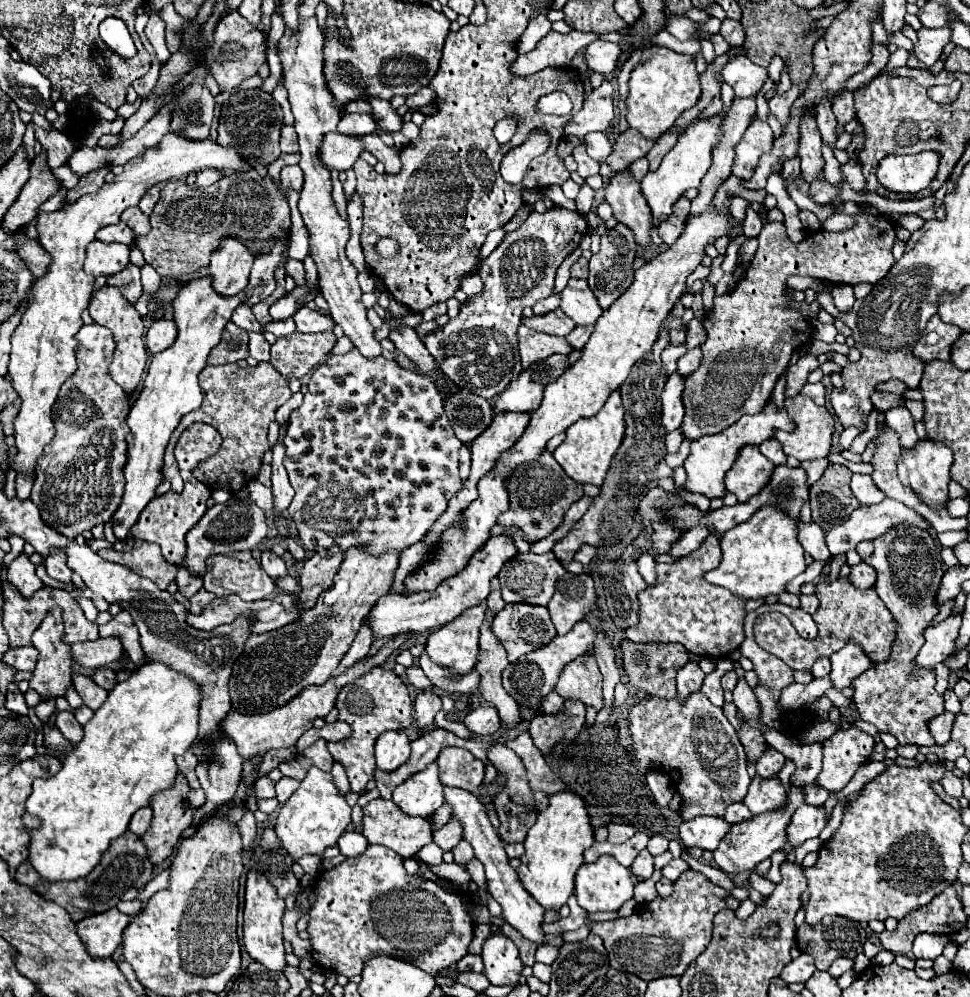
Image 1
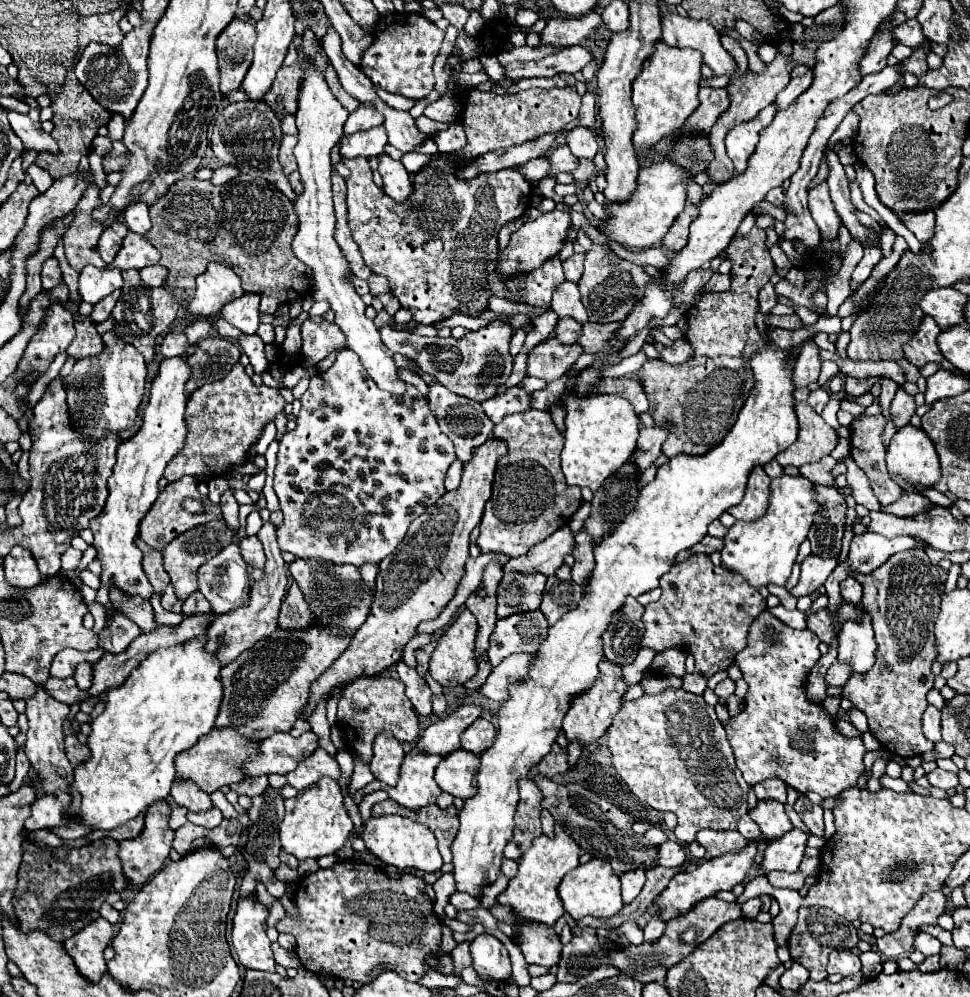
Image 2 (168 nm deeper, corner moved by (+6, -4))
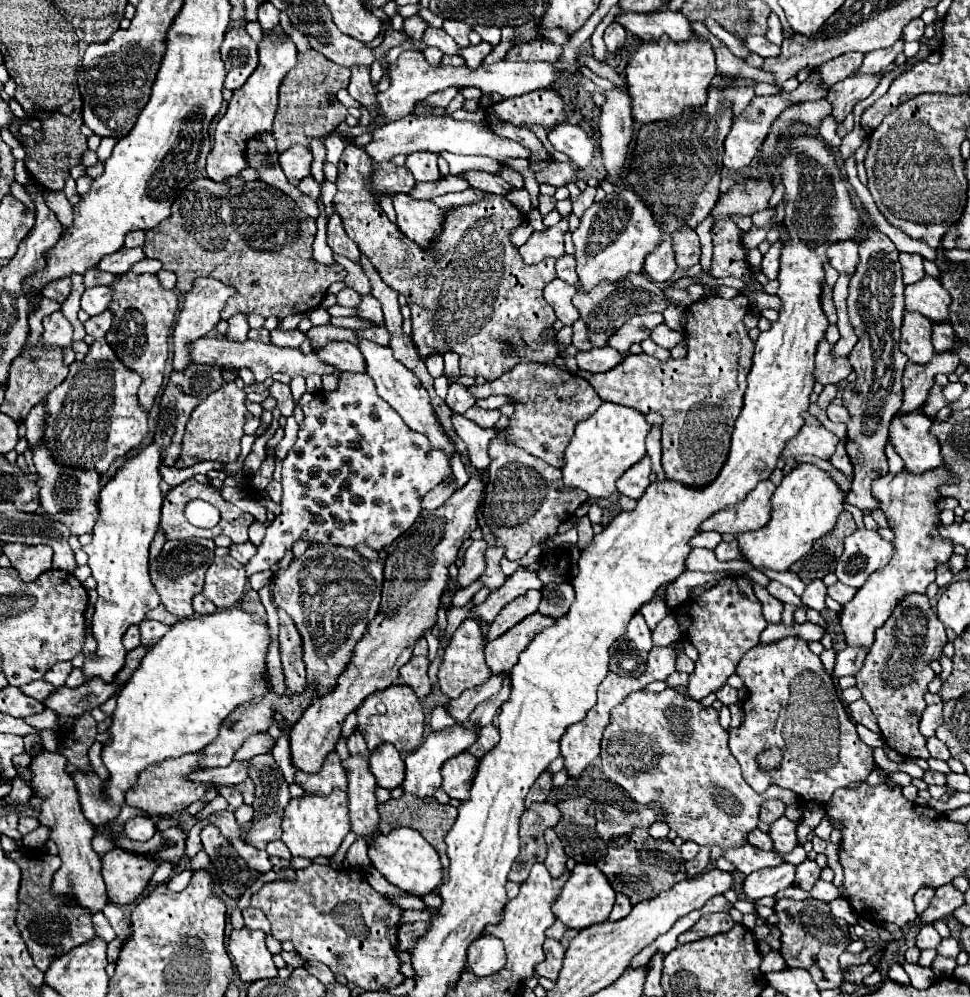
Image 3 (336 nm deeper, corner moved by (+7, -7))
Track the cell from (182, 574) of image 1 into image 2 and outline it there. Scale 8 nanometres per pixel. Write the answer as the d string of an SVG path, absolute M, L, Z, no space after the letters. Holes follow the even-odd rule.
M169 584L165 590L163 590L163 594L161 594L161 604L163 604L163 608L165 608L165 610L181 612L181 606L183 606L183 602L181 602L181 598L177 600L175 588L173 588L171 584Z

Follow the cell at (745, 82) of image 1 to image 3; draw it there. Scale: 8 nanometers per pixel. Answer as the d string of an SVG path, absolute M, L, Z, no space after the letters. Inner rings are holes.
M622 11L616 21L630 31L634 37L640 37L642 41L660 39L662 35L668 35L672 41L684 41L692 39L694 31L690 29L688 19L680 11L654 11L654 13L634 13L634 11Z

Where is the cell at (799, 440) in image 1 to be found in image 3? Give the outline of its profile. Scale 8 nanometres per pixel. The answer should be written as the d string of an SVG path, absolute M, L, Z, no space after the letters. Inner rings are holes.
M806 411L802 429L798 431L798 435L788 439L782 451L780 467L784 467L786 457L798 457L798 455L814 455L820 459L830 459L836 449L836 443L838 443L838 437L830 433L814 415Z

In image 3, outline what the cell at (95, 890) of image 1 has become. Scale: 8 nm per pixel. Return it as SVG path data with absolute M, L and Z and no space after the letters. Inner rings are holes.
M20 847L8 857L20 867L22 871L22 881L20 881L20 891L18 891L18 915L16 915L16 925L20 929L22 939L28 945L28 951L34 959L34 965L40 971L46 971L50 963L62 955L66 955L70 949L88 943L94 937L94 927L92 927L92 917L88 911L80 909L74 901L62 903L50 895L50 885L52 885L52 869L60 867L60 859L56 855L42 855L42 849L30 849L30 847Z

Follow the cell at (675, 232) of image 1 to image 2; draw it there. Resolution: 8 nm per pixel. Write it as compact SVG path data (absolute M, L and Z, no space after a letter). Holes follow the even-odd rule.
M687 202L685 204L685 210L677 216L677 220L671 224L667 236L661 240L661 244L673 252L681 250L685 244L687 244L687 238L689 238L689 224L697 218L697 206Z

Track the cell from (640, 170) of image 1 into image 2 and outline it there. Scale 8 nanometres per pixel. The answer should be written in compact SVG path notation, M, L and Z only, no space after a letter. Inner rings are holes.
M663 42L655 44L653 56L643 62L641 74L633 80L633 106L637 130L633 132L633 146L639 154L645 154L653 144L677 130L685 118L699 106L697 92L701 80L701 52L693 48L669 48Z

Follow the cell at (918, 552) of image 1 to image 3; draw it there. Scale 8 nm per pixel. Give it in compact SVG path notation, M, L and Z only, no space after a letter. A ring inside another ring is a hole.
M910 595L900 603L896 613L892 613L888 623L876 631L872 649L862 669L854 675L856 687L862 691L862 699L870 705L884 741L908 759L930 757L926 737L918 731L918 721L926 709L924 693L936 675L928 663L942 655L944 645L946 631L934 609L930 609L930 599L926 595Z

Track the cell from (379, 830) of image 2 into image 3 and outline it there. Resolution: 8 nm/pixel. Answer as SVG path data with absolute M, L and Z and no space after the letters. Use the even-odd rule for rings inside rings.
M402 827L392 831L390 835L380 835L376 843L380 843L380 847L372 847L372 851L368 851L368 857L372 861L372 867L378 869L388 883L416 897L428 895L442 883L442 865L438 853L418 831Z

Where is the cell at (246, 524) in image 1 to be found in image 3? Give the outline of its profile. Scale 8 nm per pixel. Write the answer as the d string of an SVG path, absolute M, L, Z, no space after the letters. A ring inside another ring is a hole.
M172 539L166 541L160 557L156 557L150 563L150 579L160 595L160 603L178 619L186 619L194 615L192 597L200 593L204 587L204 575L214 559L214 549L216 545L212 539L192 539L192 543L188 543L188 539L182 541Z

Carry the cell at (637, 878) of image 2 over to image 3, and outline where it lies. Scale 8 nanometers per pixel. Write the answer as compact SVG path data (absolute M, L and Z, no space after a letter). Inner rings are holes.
M616 895L616 903L614 903L614 909L612 909L612 913L610 913L610 917L608 917L608 921L620 921L620 919L624 919L628 913L632 911L632 905L630 905L630 899L626 897L626 895Z

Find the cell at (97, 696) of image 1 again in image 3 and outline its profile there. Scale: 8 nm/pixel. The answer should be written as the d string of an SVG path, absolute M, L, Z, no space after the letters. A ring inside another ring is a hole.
M44 679L36 681L36 683L30 683L30 685L24 685L22 691L28 695L28 697L34 697L38 701L44 701L48 699L48 695L54 691L54 687L50 683L44 683Z

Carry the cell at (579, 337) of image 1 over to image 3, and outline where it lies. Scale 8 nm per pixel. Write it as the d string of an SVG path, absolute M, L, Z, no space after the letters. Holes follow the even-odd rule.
M660 313L634 315L632 319L628 319L628 323L624 323L624 327L620 327L616 335L612 335L612 341L608 341L608 345L618 349L622 355L628 355L630 345L648 339L652 329L660 323L664 323L664 317Z

